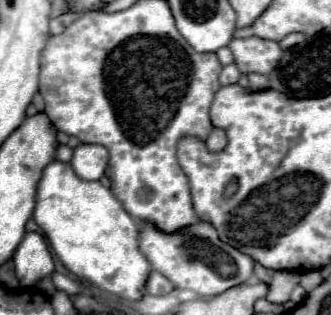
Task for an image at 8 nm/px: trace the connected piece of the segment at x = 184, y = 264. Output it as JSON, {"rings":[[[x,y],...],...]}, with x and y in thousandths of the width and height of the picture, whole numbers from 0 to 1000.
{"rings":[[[429,698],[417,768],[459,857],[495,870],[532,914],[580,921],[586,933],[616,940],[616,946],[671,933],[671,921],[689,921],[695,908],[719,908],[731,895],[767,889],[761,819],[725,800],[719,787],[671,768],[653,724],[628,698],[598,698],[520,743],[489,737],[465,711]]]}

